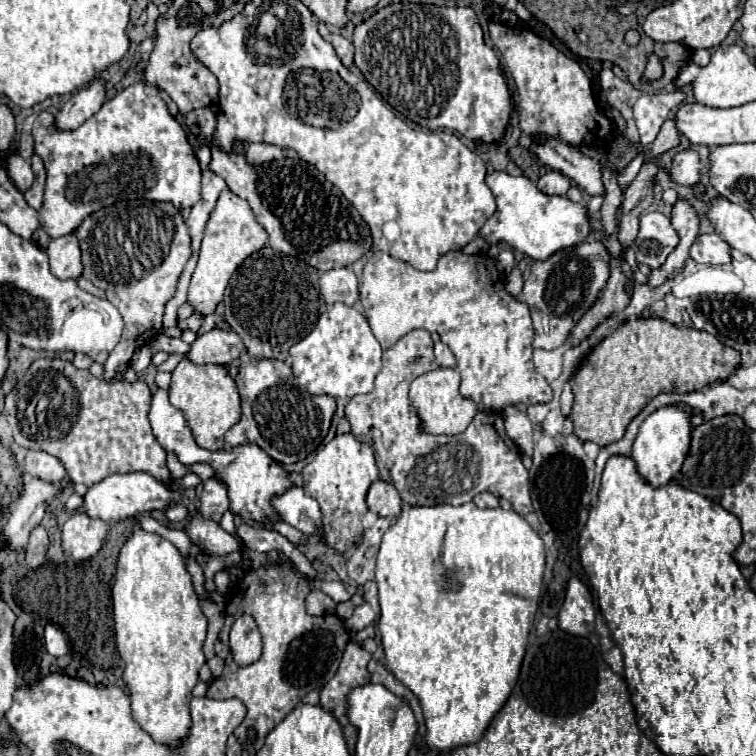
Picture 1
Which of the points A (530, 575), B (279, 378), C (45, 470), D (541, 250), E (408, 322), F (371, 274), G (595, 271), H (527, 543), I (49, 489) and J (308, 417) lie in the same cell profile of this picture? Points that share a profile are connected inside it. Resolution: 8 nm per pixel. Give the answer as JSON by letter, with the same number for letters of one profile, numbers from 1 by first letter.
{"A":1,"B":2,"C":3,"D":4,"E":5,"F":5,"G":6,"H":1,"I":7,"J":2}

